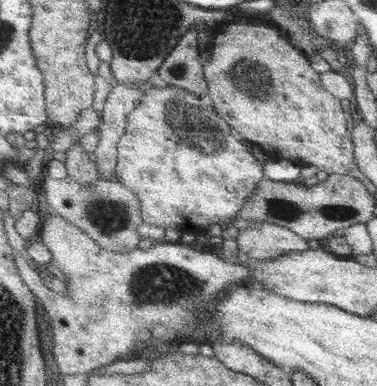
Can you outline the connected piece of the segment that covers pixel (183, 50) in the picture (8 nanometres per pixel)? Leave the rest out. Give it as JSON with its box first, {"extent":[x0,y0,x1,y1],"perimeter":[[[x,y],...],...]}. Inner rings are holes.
{"extent":[159,28,208,97],"perimeter":[[[196,28],[187,32],[159,70],[160,78],[169,87],[189,90],[199,97],[208,95],[208,82],[200,62],[200,46]]]}

